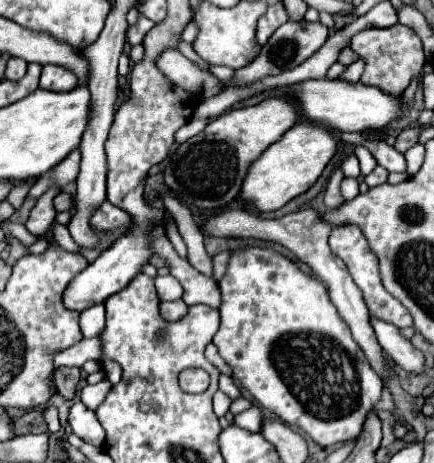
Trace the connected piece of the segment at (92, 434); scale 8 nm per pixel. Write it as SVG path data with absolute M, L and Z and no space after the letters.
M75 402L69 412L69 424L73 432L83 438L85 442L91 442L95 446L101 446L105 440L105 430L101 428L97 414L89 410L83 402Z

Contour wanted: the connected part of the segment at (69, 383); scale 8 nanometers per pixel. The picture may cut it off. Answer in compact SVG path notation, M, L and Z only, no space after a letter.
M57 368L53 378L55 378L59 394L65 400L73 400L75 392L77 392L77 386L79 386L79 378L81 378L79 368Z

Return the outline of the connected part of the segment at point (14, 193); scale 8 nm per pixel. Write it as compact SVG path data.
M27 178L27 180L23 180L23 182L19 182L19 184L15 184L15 188L9 192L9 196L7 196L7 202L15 208L15 210L19 210L21 208L21 204L23 204L23 200L27 198L27 192L29 192L29 188L35 184L33 180L37 180L37 178Z

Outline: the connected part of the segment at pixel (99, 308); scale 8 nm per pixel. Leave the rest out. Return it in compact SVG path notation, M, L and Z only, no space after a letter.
M103 304L91 306L81 312L81 332L85 338L99 336L103 328L105 328L105 306Z

